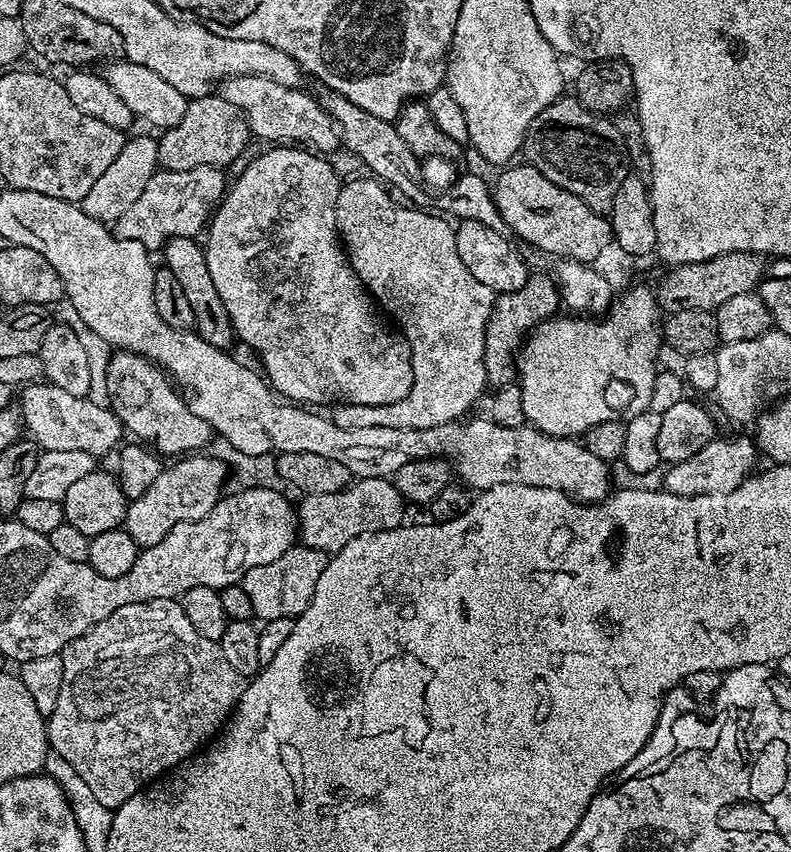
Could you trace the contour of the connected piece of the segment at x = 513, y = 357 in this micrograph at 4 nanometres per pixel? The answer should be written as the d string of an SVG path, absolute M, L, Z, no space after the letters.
M529 275L526 286L522 286L522 290L497 295L488 319L486 338L484 339L484 361L489 385L511 384L517 379L518 353L526 337L542 321L553 319L561 311L559 308L562 308L560 290L551 275Z

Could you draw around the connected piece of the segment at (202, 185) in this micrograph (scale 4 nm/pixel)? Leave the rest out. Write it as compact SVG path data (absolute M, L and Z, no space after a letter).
M194 166L194 170L182 170L181 172L156 171L150 178L150 182L146 182L146 190L142 190L142 194L134 201L134 206L130 206L130 210L126 210L122 218L114 221L115 235L122 240L142 242L142 246L149 250L163 249L164 243L175 236L199 237L205 231L212 213L216 210L216 205L224 198L226 191L224 174L221 169L210 166Z

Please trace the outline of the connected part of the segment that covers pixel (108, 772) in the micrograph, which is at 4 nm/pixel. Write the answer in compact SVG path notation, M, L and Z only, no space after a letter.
M179 599L151 600L150 602L134 602L130 606L122 606L110 614L110 618L102 618L86 634L74 638L63 653L62 690L58 690L58 706L54 706L51 716L47 717L48 742L51 751L57 756L66 758L74 770L78 770L78 778L90 786L90 791L102 806L113 810L120 807L122 802L129 800L136 792L163 777L169 770L183 765L201 746L207 745L223 729L227 719L232 715L240 696L244 693L246 677L238 674L230 662L222 655L219 643L210 638L202 638L194 626L190 626L190 618L182 610Z

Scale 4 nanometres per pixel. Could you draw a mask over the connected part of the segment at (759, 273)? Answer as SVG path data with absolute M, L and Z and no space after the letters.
M727 252L702 262L677 264L669 267L655 289L657 301L665 313L682 310L712 312L722 302L735 298L737 294L756 292L766 267L765 257L758 252Z

